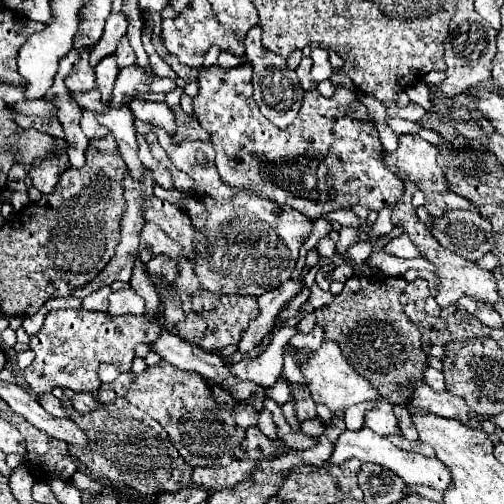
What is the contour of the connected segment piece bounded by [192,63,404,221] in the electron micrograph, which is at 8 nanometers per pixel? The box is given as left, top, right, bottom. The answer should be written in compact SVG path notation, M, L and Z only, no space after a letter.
M250 63L230 69L200 67L198 85L200 93L192 97L194 115L212 135L216 167L226 185L250 187L250 191L288 205L312 221L356 203L380 211L402 197L404 183L382 163L376 127L370 121L350 117L352 105L360 101L358 91L342 85L334 85L332 97L306 91L298 117L286 129L278 129L262 117L252 99Z

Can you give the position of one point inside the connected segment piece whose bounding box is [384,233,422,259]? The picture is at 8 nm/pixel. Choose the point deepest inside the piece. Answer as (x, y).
(401, 246)

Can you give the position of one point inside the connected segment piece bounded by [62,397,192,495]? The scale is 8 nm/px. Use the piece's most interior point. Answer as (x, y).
(128, 446)

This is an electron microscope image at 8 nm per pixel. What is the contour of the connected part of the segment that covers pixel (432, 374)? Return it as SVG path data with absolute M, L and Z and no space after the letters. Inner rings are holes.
M428 367L424 371L424 377L426 377L426 383L436 391L436 393L444 393L446 391L446 383L444 383L444 375L432 367Z

